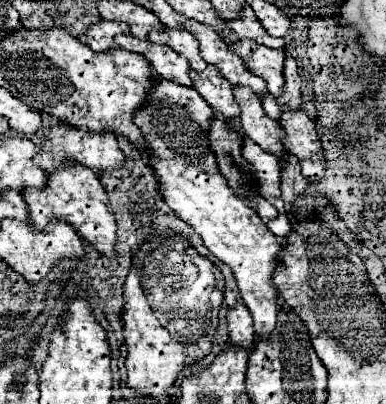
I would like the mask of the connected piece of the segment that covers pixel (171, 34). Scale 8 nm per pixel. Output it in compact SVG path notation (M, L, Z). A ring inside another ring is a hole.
M176 26L176 28L162 28L162 30L150 30L148 32L152 42L162 42L166 46L170 46L172 50L176 50L180 56L184 56L190 66L196 72L202 72L208 64L202 60L200 50L198 50L198 40L194 38L194 34L190 34L186 28Z

